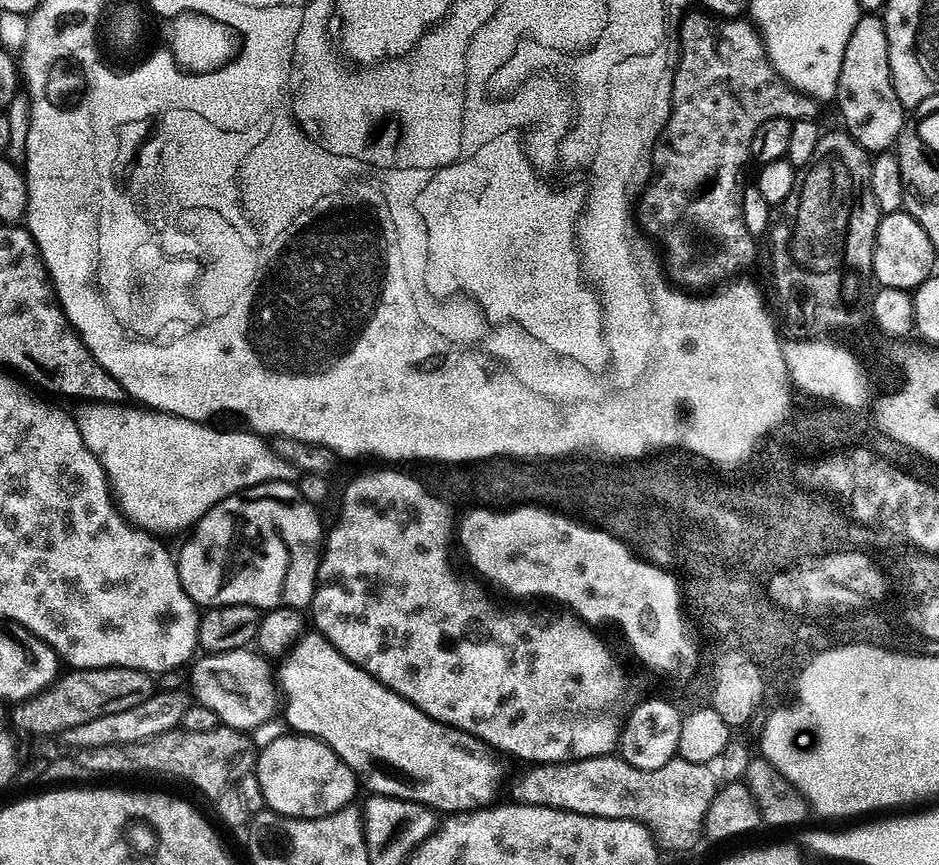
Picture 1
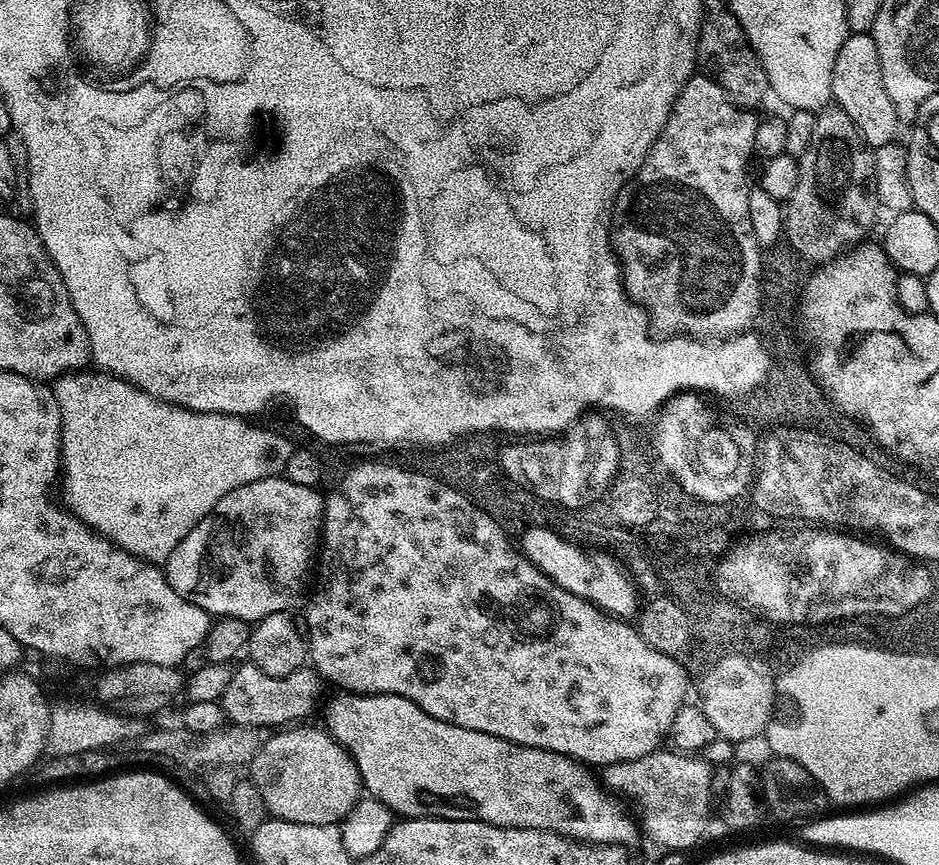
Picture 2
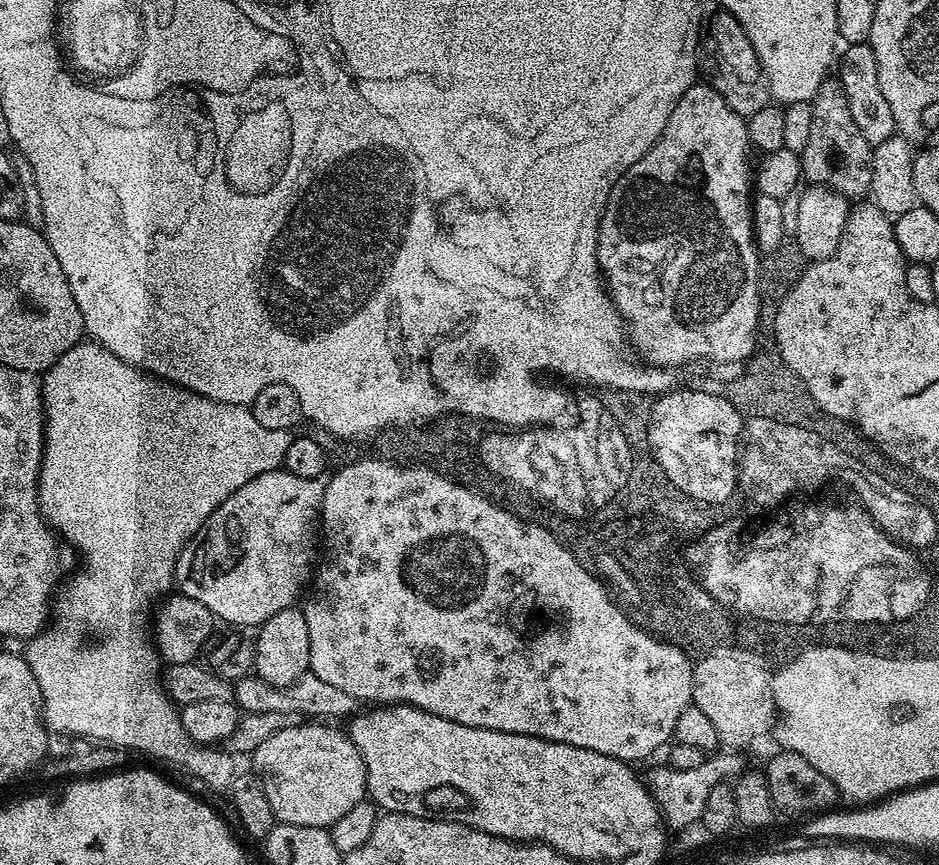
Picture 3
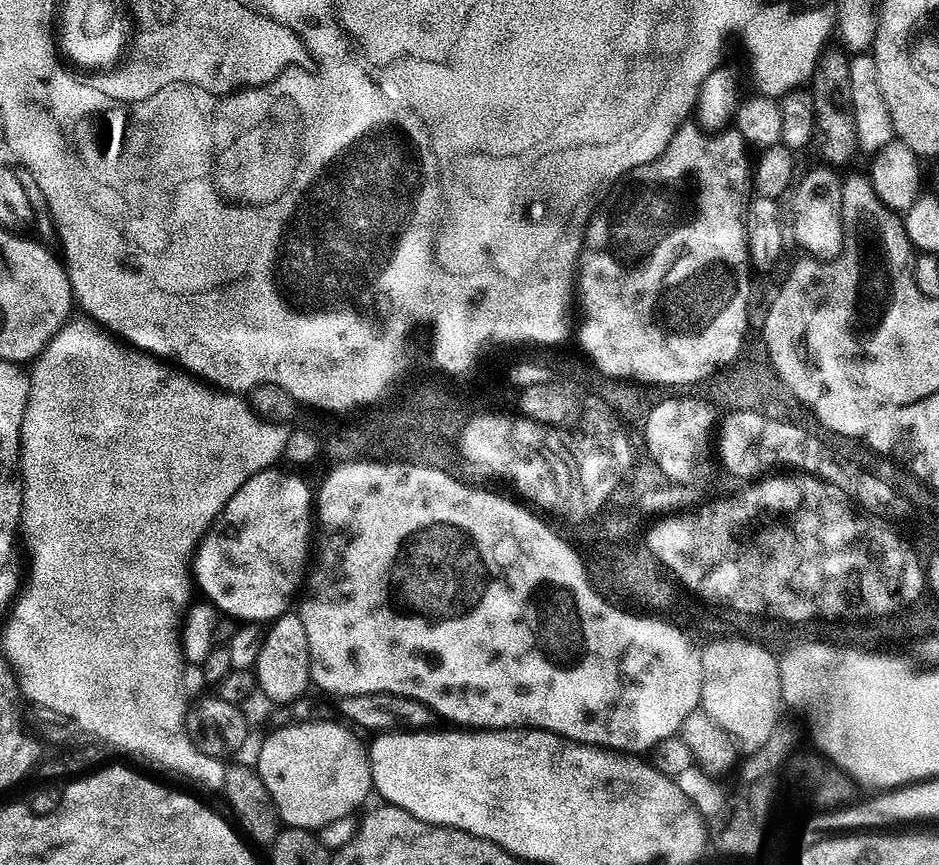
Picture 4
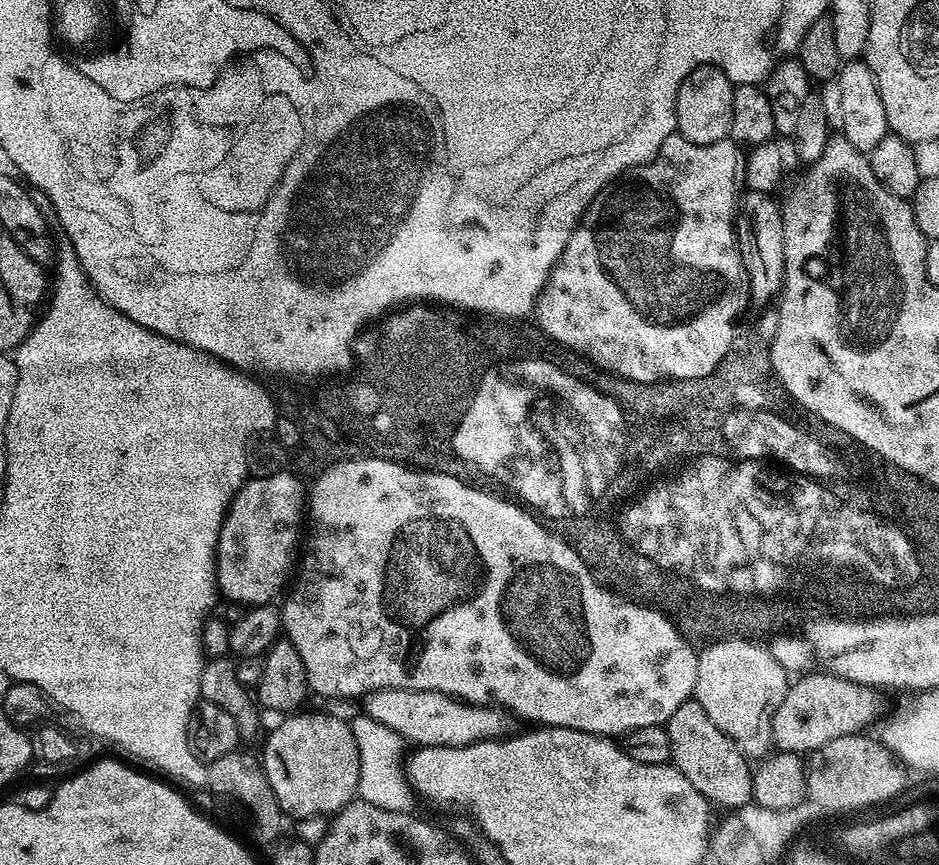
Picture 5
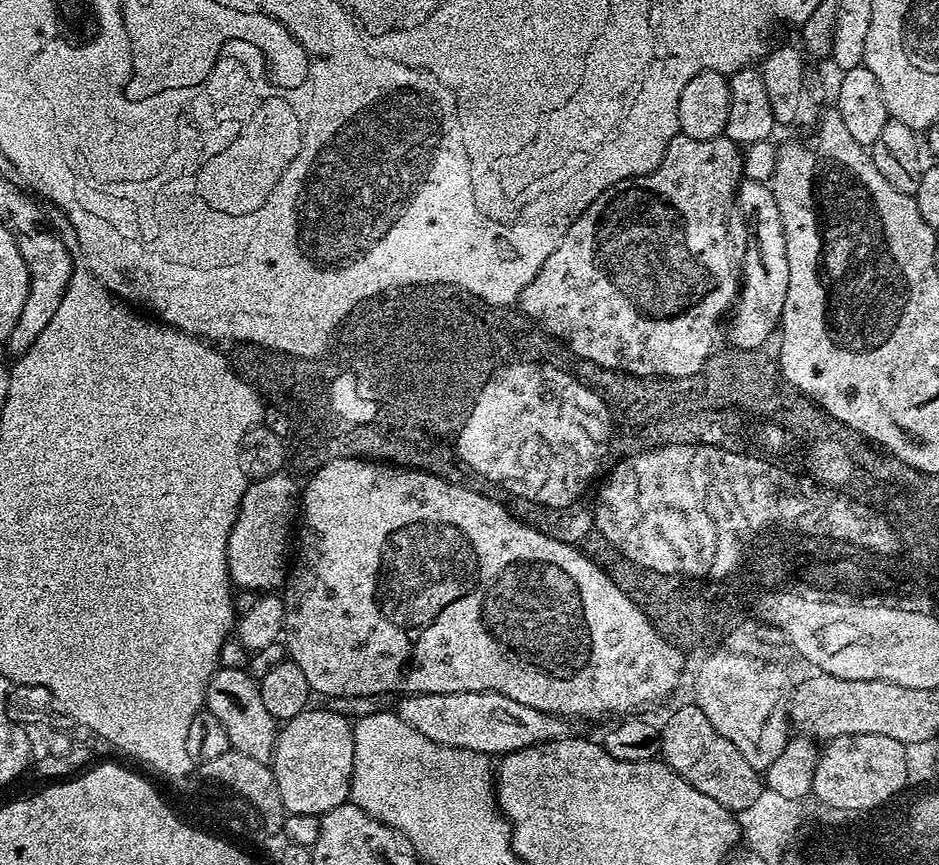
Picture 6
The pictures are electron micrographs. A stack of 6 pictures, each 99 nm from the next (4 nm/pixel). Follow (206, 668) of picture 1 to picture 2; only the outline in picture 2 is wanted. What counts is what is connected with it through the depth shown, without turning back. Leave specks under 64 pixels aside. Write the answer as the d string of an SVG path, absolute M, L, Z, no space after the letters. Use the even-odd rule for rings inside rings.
M245 662L241 668L237 667L230 678L230 684L221 696L221 704L224 707L225 717L233 724L245 724L246 726L266 727L275 729L277 726L288 726L293 722L300 722L303 716L308 716L316 708L320 700L320 684L322 677L319 672L311 667L299 668L289 676L271 676L260 669L257 664Z

